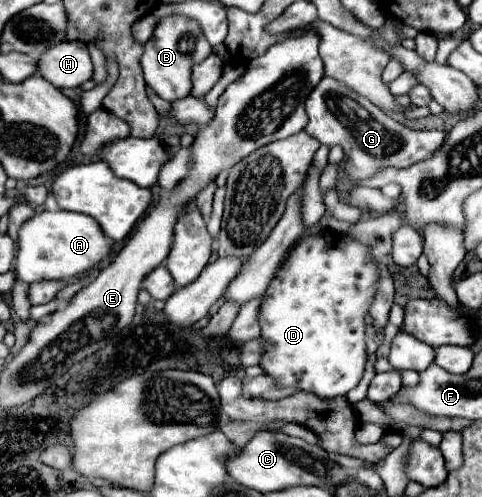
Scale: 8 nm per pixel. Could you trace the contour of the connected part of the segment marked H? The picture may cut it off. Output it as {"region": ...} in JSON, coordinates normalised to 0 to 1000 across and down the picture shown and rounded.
{"region":[[[127,82],[110,91],[110,99],[98,99],[85,111],[77,143],[89,159],[118,171],[122,179],[164,175],[193,151],[180,91],[168,82]]]}

